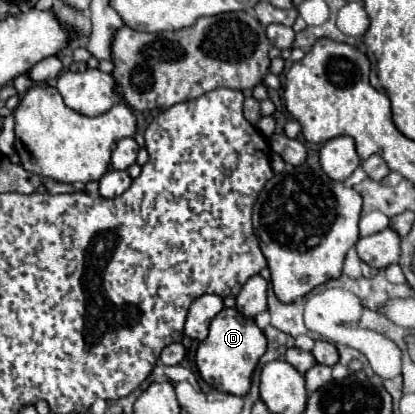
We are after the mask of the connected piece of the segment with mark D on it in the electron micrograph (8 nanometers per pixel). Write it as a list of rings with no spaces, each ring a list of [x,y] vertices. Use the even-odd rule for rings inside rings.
[[[222,309],[210,323],[208,337],[198,345],[196,367],[200,377],[218,391],[244,397],[250,389],[252,373],[258,359],[266,351],[266,337],[256,327],[254,319],[246,319],[236,309]]]

